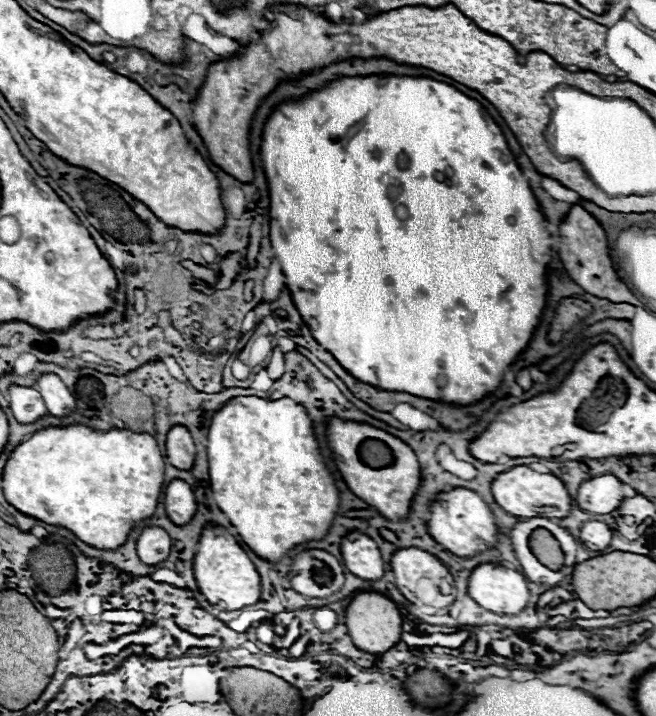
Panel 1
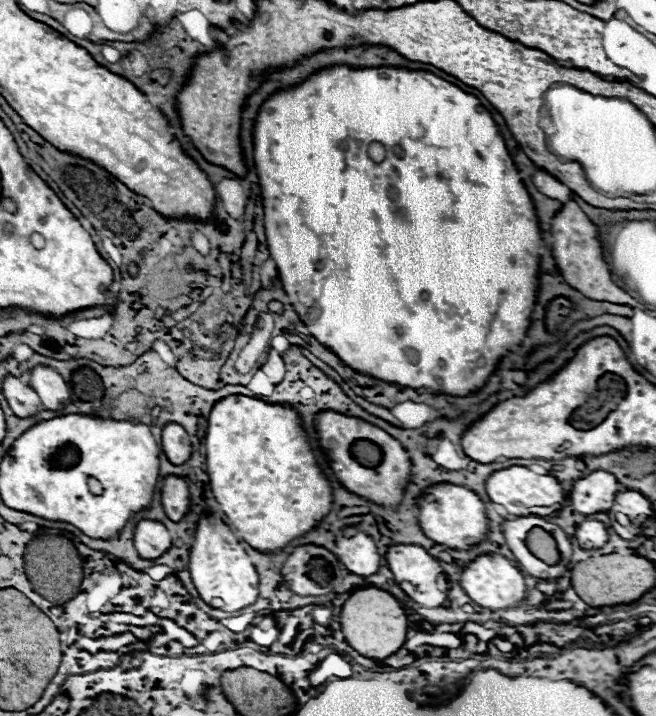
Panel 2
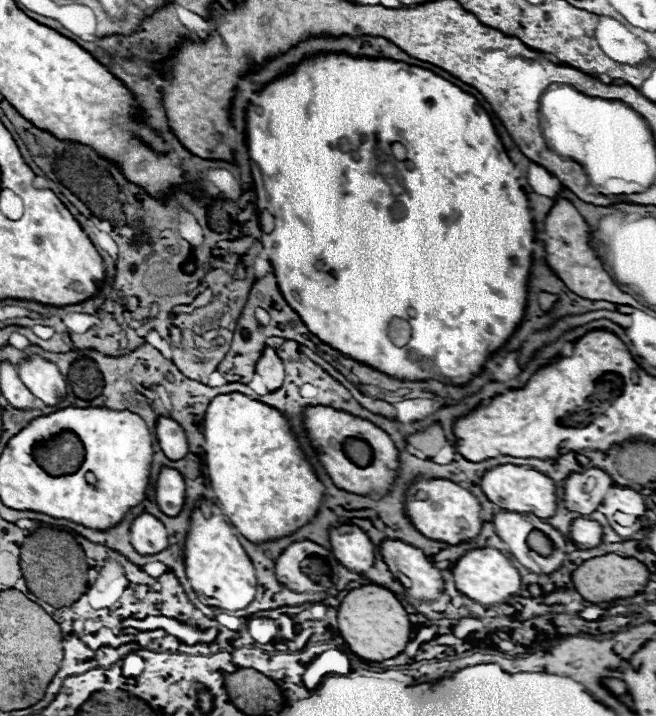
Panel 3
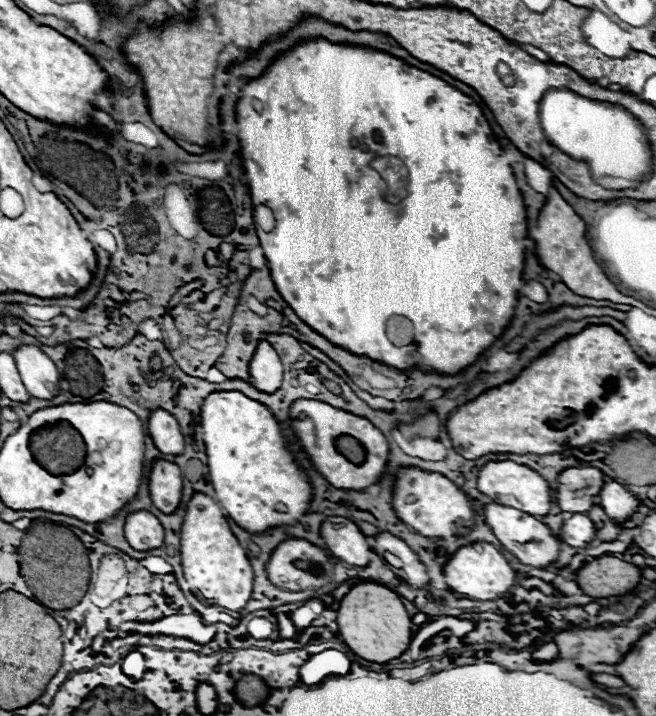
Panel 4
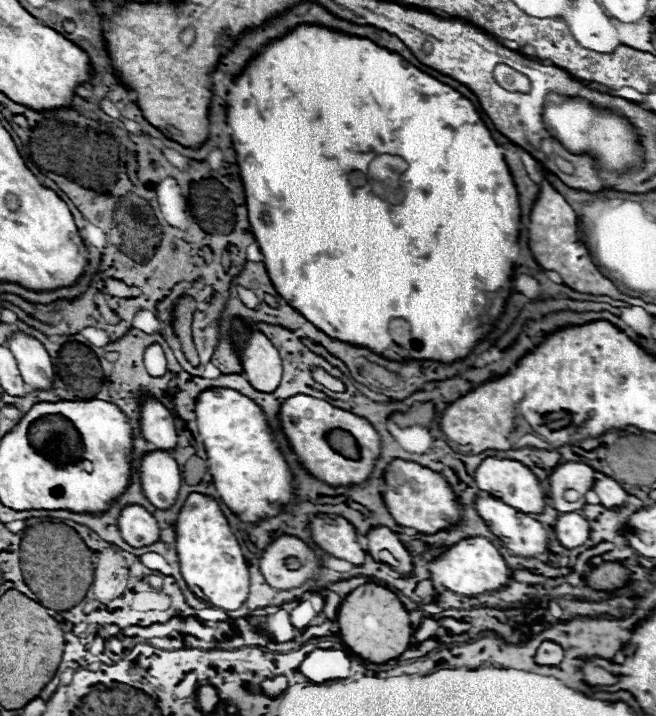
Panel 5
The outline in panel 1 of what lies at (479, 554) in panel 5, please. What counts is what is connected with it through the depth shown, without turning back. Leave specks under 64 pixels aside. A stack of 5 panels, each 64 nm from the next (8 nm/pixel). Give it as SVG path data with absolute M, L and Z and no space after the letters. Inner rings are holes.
M500 564L478 566L468 580L468 594L482 608L500 616L524 612L530 602L524 574Z

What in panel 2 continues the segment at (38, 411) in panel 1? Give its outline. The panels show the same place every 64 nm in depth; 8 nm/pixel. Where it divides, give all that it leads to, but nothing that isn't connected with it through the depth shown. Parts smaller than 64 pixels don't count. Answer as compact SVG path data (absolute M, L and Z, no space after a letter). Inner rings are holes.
M8 376L8 378L4 380L2 394L6 396L6 400L8 400L12 412L14 412L18 418L28 418L28 416L34 416L34 414L38 414L40 410L44 410L42 402L40 402L40 396L36 394L36 390L32 390L30 386L26 386L20 378Z

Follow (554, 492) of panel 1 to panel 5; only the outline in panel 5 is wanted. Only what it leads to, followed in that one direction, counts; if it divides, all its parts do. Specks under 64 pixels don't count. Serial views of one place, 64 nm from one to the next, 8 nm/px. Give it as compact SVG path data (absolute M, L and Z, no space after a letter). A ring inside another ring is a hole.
M486 458L478 470L476 470L476 484L482 492L488 492L490 496L498 498L500 502L526 512L526 514L540 514L546 508L546 500L544 500L544 490L540 480L534 476L534 472L530 468L526 468L522 462L516 460L498 460L498 458Z

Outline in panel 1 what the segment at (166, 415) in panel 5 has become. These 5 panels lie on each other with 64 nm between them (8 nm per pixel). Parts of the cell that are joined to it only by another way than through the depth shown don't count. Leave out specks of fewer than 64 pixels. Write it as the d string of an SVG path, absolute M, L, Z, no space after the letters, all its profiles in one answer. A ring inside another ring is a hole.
M174 426L166 438L166 460L178 470L190 470L196 460L196 444L184 426Z

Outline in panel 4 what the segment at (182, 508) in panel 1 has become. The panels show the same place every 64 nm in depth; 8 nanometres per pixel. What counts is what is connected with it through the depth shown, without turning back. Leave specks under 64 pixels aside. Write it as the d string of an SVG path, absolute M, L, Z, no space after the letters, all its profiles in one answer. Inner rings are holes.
M156 460L150 468L150 496L158 510L164 514L172 514L182 500L184 480L180 468L166 460Z

